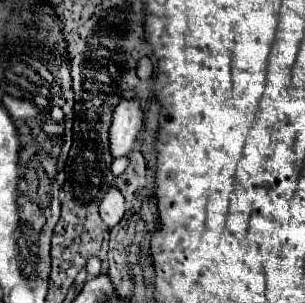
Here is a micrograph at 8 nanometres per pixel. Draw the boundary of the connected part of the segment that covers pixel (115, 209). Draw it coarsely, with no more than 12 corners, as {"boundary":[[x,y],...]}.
{"boundary":[[118,188],[102,200],[100,216],[114,228],[126,216],[126,202]]}

